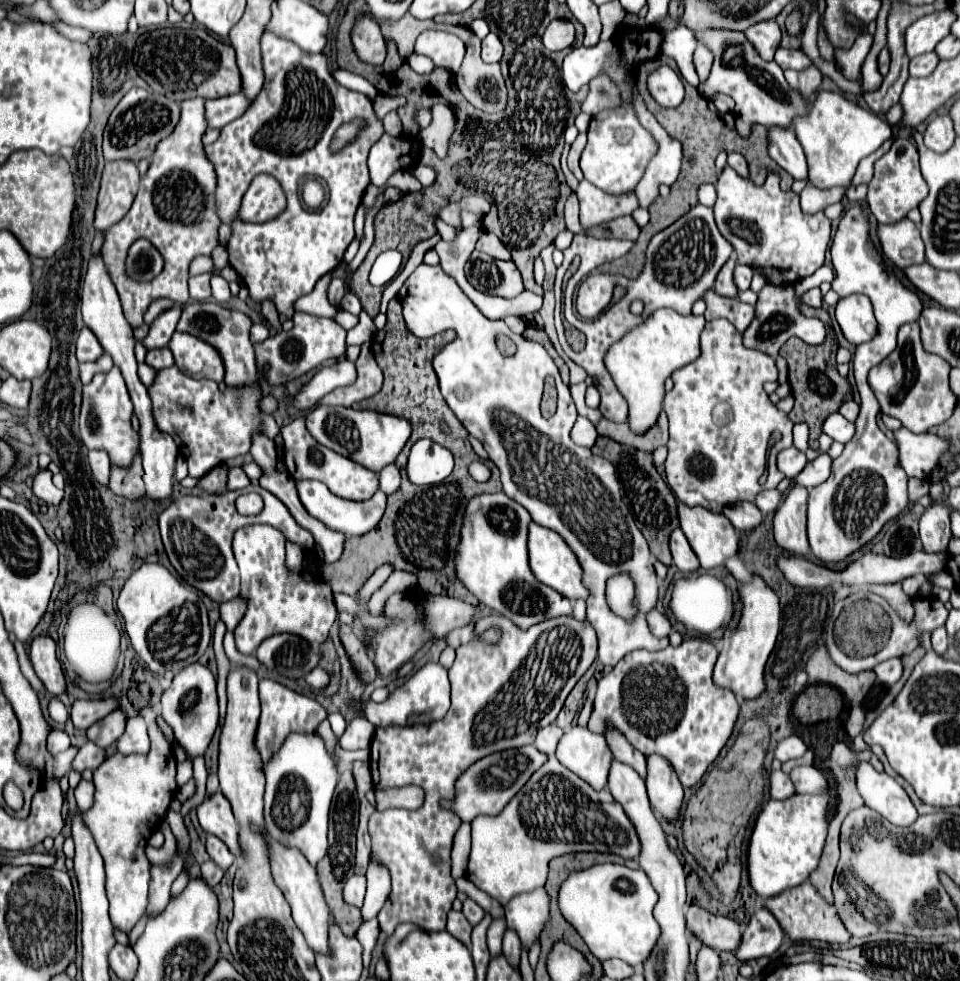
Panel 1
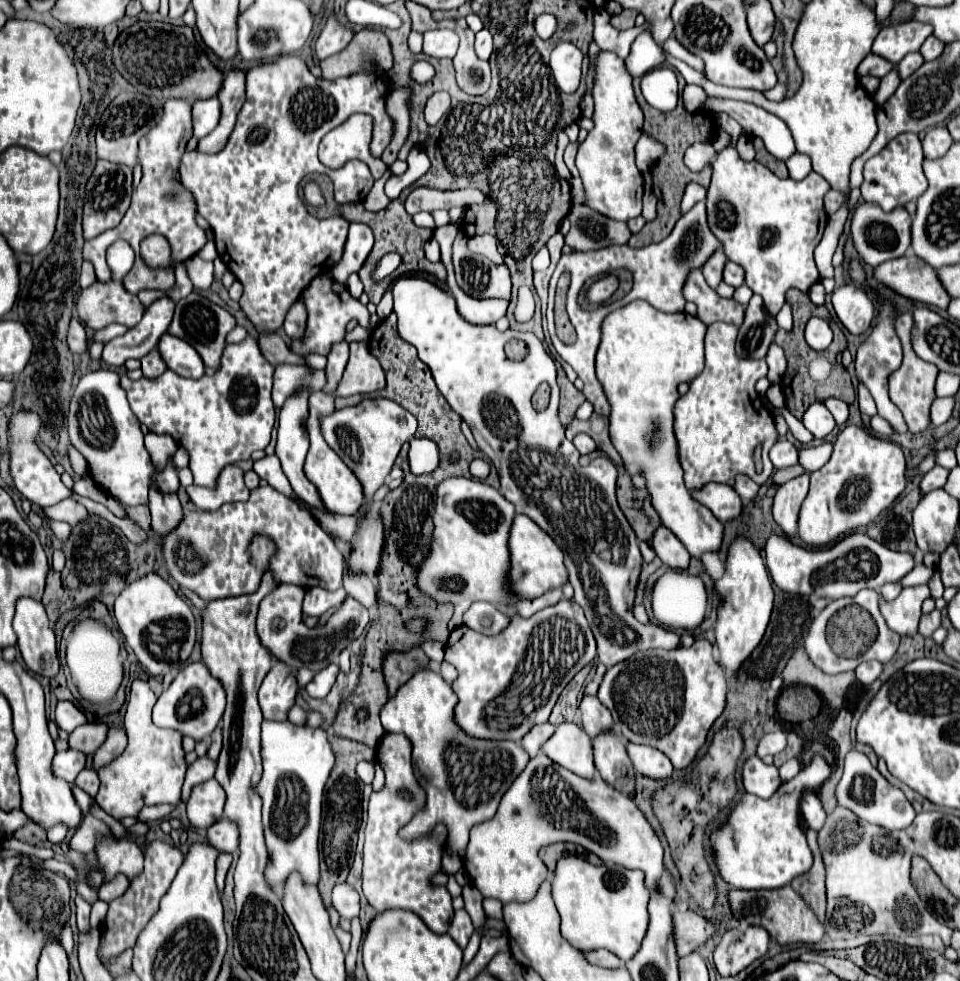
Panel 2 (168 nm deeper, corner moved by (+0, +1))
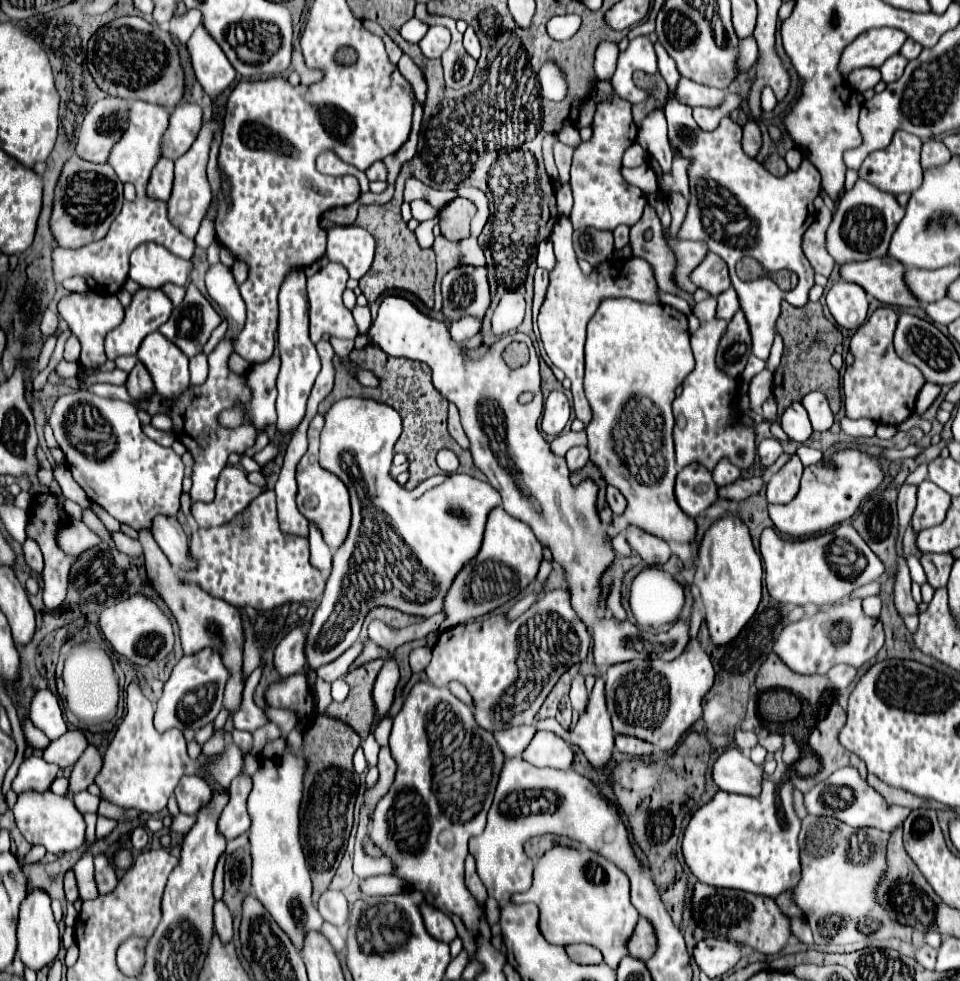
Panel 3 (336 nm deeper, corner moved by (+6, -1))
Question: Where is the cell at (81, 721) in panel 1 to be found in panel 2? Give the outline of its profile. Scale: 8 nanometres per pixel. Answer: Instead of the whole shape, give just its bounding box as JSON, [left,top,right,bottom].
[56,702,86,732]

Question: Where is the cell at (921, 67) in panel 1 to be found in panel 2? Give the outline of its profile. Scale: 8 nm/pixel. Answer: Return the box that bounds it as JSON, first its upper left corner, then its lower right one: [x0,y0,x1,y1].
[896,52,924,78]

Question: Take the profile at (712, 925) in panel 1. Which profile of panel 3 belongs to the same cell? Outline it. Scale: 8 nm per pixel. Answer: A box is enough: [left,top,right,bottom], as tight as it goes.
[628,918,656,960]

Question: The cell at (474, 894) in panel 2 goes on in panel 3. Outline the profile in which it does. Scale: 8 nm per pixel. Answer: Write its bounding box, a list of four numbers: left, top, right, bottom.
[466,854,486,904]

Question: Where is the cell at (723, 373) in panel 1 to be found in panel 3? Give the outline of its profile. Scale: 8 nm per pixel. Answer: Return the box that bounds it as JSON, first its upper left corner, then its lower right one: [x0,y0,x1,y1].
[672,298,756,470]

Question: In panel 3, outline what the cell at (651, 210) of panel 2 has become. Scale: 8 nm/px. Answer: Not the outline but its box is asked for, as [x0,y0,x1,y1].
[630,204,694,308]

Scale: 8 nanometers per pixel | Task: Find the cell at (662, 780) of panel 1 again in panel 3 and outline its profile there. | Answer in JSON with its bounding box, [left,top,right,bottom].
[616,734,654,756]

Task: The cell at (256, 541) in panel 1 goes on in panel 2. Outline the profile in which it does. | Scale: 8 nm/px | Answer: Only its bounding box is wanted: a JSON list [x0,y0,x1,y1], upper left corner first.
[250,536,274,568]

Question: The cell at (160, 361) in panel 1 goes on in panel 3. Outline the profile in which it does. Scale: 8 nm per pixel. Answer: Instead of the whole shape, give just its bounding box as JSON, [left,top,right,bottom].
[124,362,154,404]

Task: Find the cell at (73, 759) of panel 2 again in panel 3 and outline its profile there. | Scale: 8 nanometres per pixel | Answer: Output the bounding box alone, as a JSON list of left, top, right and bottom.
[12,756,60,794]

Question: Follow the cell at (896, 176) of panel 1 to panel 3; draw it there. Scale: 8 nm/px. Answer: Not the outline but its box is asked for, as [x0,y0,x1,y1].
[860,132,922,196]

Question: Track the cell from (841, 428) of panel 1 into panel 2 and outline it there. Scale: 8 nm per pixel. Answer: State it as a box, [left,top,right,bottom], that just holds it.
[802,402,838,438]

